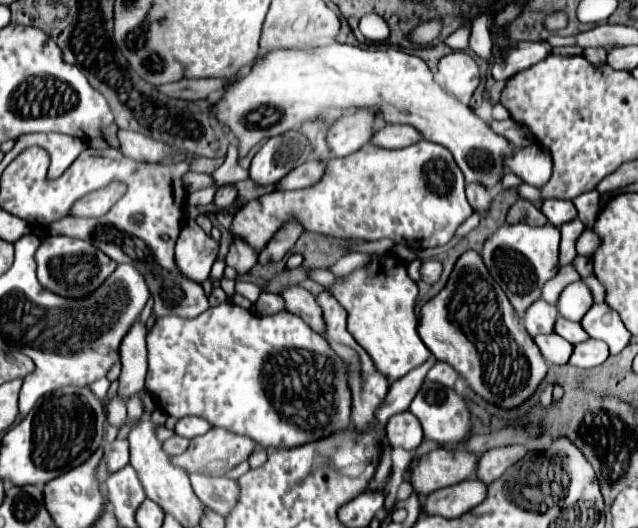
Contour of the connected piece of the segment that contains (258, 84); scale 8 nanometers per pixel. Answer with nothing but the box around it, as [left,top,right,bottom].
[211,44,513,190]

